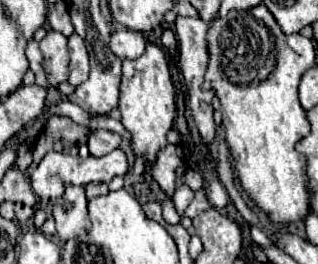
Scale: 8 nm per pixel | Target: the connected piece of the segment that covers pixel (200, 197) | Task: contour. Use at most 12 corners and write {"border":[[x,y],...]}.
{"border":[[203,189],[196,192],[186,216],[194,218],[211,205]]}

